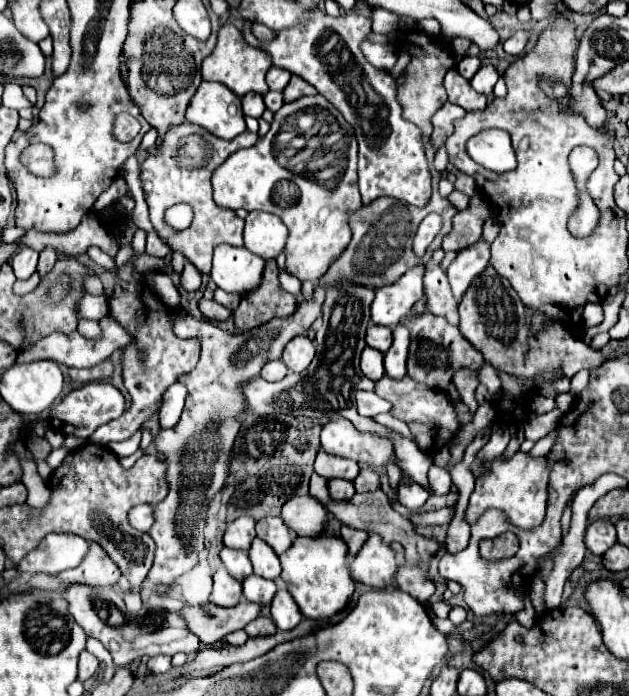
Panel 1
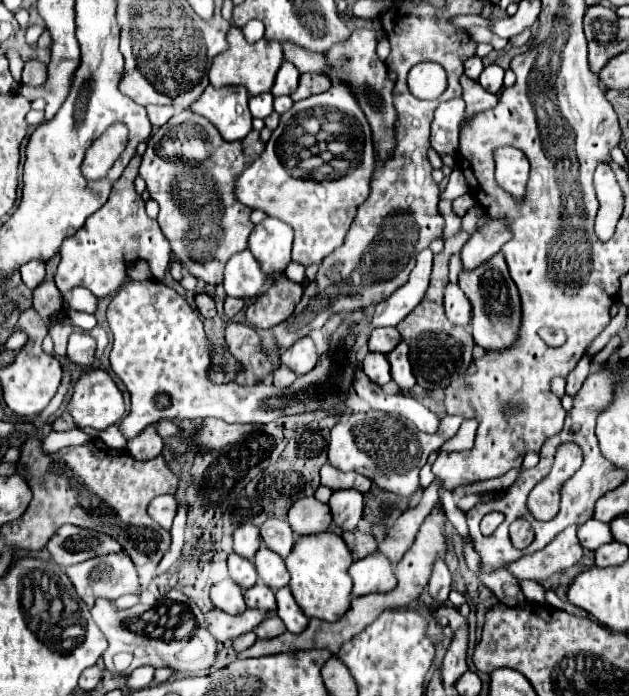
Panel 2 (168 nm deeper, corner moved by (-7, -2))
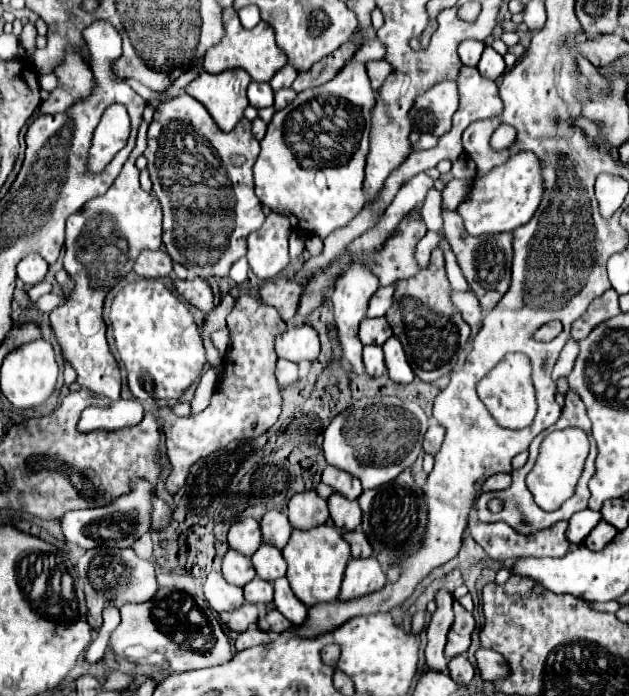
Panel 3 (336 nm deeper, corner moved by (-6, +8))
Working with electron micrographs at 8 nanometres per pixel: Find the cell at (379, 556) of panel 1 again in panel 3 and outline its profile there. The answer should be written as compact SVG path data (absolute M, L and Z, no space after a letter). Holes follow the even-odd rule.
M375 556L369 558L351 558L345 568L345 578L341 586L341 600L351 600L357 596L365 596L369 592L377 592L387 584L387 576L383 566Z

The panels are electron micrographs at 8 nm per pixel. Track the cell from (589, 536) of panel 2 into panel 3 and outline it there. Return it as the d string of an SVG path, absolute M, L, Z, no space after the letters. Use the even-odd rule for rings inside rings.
M593 510L575 512L569 520L569 540L573 540L573 544L581 544L585 536L589 536L589 532L599 522L601 522L601 512L593 512Z

